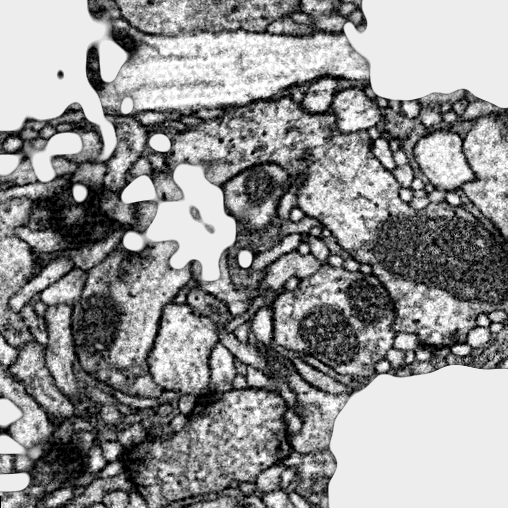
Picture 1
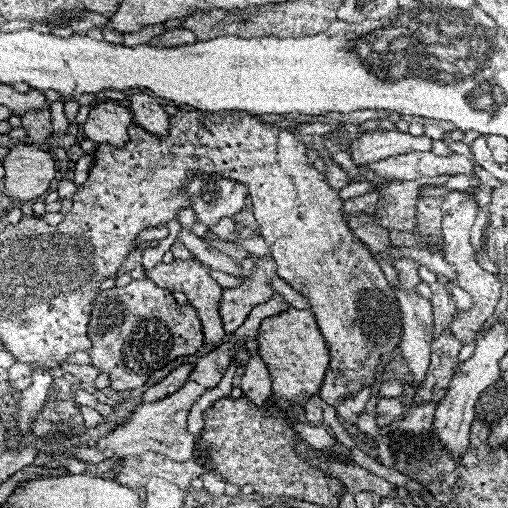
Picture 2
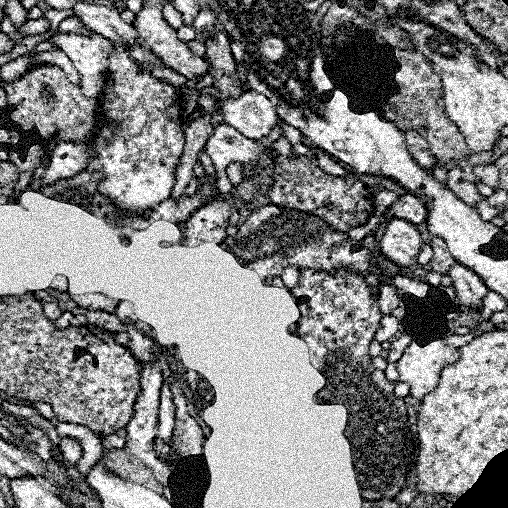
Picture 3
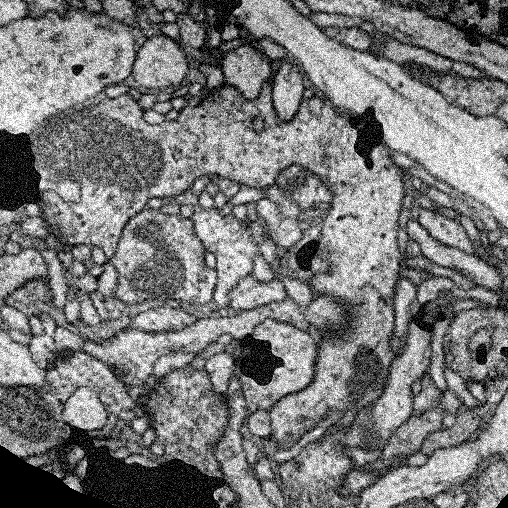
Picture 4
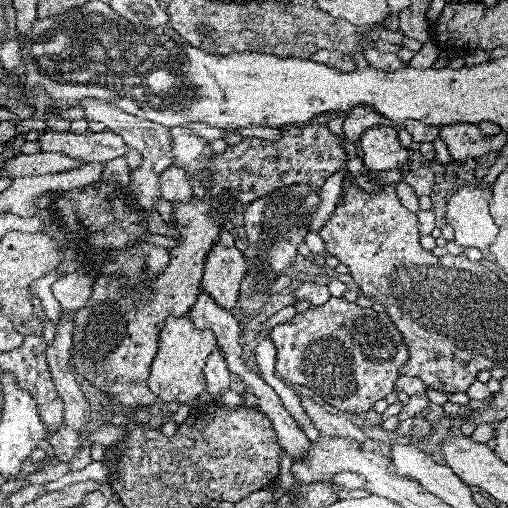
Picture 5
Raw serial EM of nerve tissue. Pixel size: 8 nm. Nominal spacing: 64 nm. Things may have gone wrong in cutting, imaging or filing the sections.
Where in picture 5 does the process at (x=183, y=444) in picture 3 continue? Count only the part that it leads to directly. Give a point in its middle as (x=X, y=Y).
(x=331, y=426)

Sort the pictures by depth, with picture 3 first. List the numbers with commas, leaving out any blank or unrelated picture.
3, 5, 1, 2, 4

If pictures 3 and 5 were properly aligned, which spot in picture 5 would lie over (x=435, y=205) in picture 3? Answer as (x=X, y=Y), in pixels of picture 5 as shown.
(x=381, y=95)

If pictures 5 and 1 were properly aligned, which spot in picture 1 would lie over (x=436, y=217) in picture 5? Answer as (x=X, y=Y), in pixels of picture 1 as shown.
(x=413, y=171)

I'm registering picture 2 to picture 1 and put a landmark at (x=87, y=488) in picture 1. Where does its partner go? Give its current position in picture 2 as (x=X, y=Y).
(x=396, y=487)

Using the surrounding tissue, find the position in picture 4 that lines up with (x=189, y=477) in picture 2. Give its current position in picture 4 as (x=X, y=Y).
(x=120, y=409)

